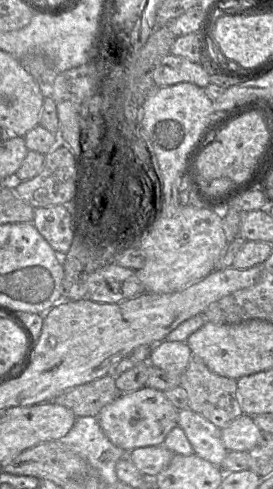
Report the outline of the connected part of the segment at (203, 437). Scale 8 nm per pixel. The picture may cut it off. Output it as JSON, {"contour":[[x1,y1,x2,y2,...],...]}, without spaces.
{"contour":[[190,409,179,410,177,425,184,430,194,454,221,466,228,450,223,445,220,428]]}

